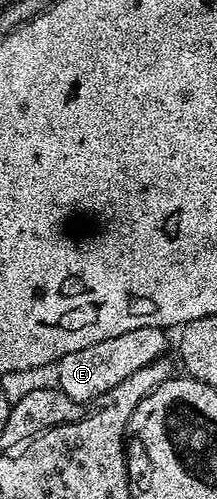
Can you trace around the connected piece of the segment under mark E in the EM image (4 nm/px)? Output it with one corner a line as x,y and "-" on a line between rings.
136,327
136,331
124,331
116,339
104,339
104,343
92,343
92,347
83,347
81,351
68,351
56,362
58,366
57,389
73,401
91,401
104,391
124,383
128,375
148,367
148,363
163,360
166,354
167,330
156,327

